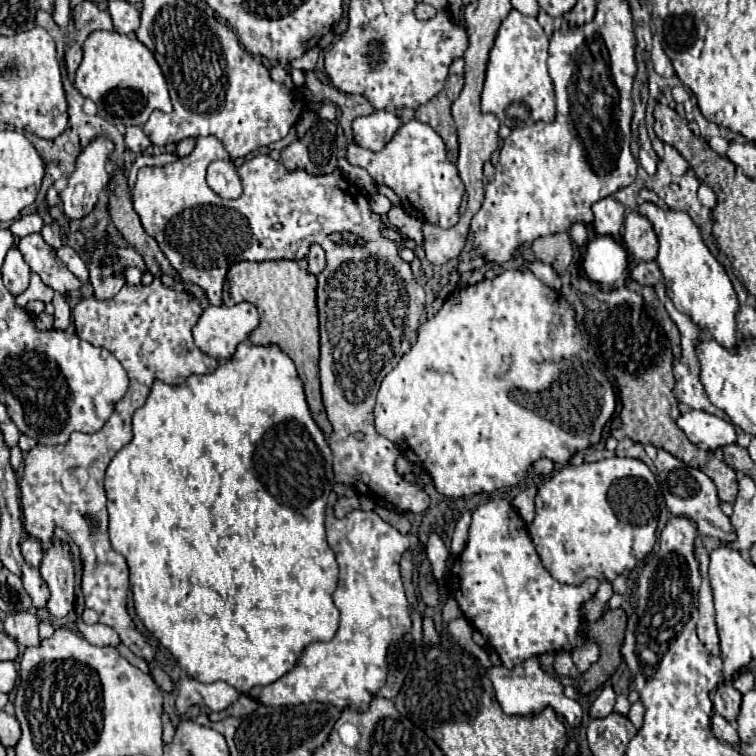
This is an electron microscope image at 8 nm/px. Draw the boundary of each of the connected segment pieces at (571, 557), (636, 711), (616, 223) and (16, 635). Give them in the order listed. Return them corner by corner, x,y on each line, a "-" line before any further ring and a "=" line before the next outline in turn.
609,457
555,471
539,487
535,519
527,525
543,567
569,585
579,585
589,577
613,581
617,575
629,575
655,545
659,519
655,495
655,475
643,461
631,457
=
639,701
633,703
631,709
629,709
629,715
627,715
627,717
633,721
633,725
635,725
637,729
643,725
643,713
645,713
645,707
643,707
=
613,197
599,199
597,203
593,203
593,213
595,213
593,227
599,235
611,235
611,237
619,235
619,229
625,219
625,207
617,199
=
13,613
5,619
5,633
11,635
19,645
23,647
31,647
31,645
39,645
39,635
37,635
37,625
39,619
33,613

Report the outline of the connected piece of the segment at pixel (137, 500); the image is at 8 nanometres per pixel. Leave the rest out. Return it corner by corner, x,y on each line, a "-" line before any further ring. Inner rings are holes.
239,343
235,353
227,359
227,361
221,361
219,367
209,373
209,375
191,375
185,383
181,385
167,385
163,381
155,381
153,383
153,389
145,401
145,405
141,409
135,411
133,415
133,439
121,447
117,451
117,455
111,459
109,467
107,467
107,473
105,473
105,491
107,491
107,511
109,511
109,537
111,537
111,545
117,553
121,553
127,563
129,563
129,571
131,571
131,591
133,591
133,599
135,599
135,609
137,609
137,615
139,619
143,621
143,625
173,653
173,657
177,657
181,669
191,675
193,679
201,681
201,683
213,683
213,681
225,681
229,683
231,687
235,687
239,693
247,693
251,687
257,687
257,685
269,685
273,681
277,681
283,673
287,673
287,669
293,669
295,667
295,661
299,659
299,653
313,641
331,641
333,635
337,633
339,629
339,611
337,607
333,605
333,591
337,587
337,561
335,561
335,555
331,551
331,547
327,545
325,541
325,505
327,505
327,497
333,489
333,465
331,465
331,449
329,449
329,443
325,441
325,435
323,431
317,427
317,423
313,421
311,417
311,411
309,411
309,405
305,401
305,393
303,393
303,383
297,375
297,369
291,361
291,357
277,345
251,345
251,343

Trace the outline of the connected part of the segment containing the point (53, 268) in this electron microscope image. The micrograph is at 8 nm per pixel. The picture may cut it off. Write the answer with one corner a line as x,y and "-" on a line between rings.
39,233
21,237
17,247
21,247
23,259
27,261
31,271
35,271
53,291
69,293
73,289
83,287
83,283
59,261
55,249
49,247

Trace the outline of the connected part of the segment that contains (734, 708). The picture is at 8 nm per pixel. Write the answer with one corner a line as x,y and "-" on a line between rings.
721,683
713,693
713,711
731,721
731,725
735,725
739,707
741,707
741,693
731,683

